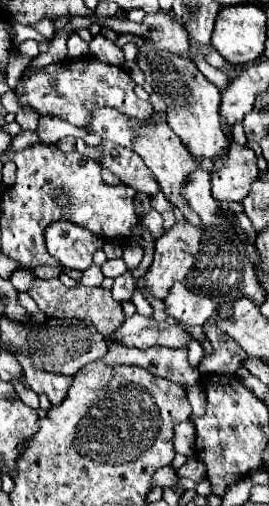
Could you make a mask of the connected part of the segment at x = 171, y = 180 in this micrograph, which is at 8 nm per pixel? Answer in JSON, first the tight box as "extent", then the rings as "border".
{"extent":[133,125,213,225],"border":[[[143,125],[139,129],[135,129],[135,149],[133,149],[143,161],[145,165],[153,171],[157,183],[161,185],[161,191],[163,195],[185,215],[185,219],[191,223],[191,225],[199,225],[199,215],[189,207],[189,203],[181,197],[181,189],[183,185],[187,183],[189,175],[195,171],[195,169],[203,169],[207,173],[213,171],[213,161],[211,159],[195,159],[189,151],[187,151],[187,145],[183,145],[179,141],[179,137],[169,129],[169,125],[159,125],[159,129],[151,129],[149,125]]]}

